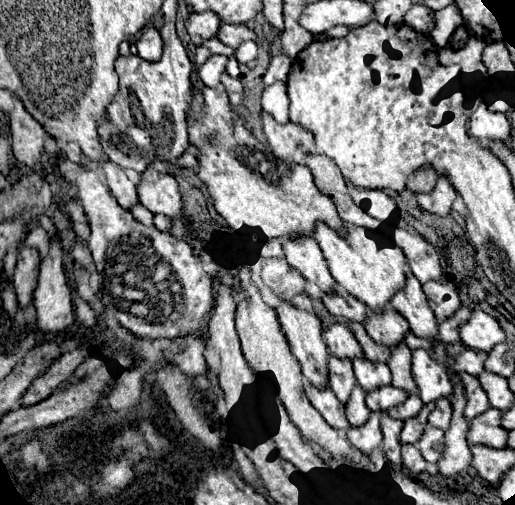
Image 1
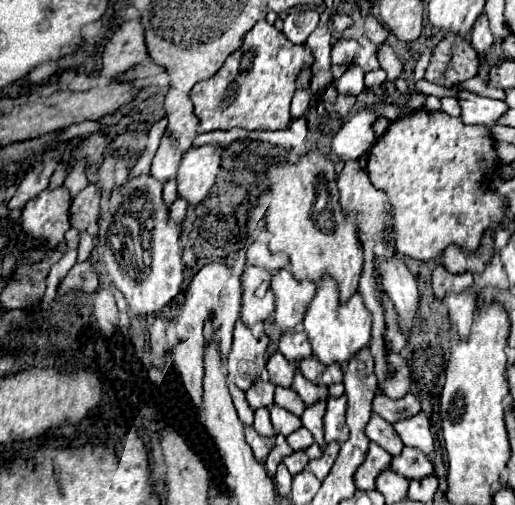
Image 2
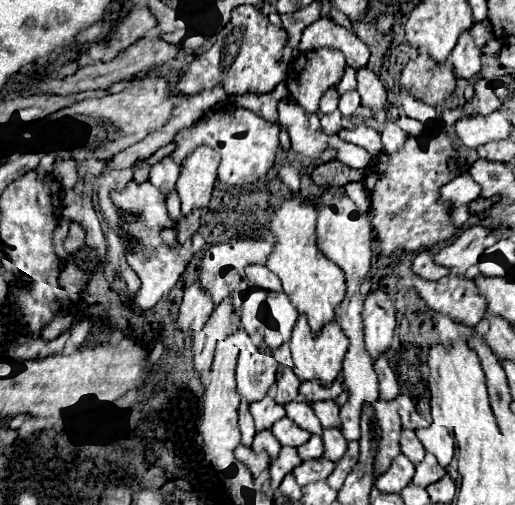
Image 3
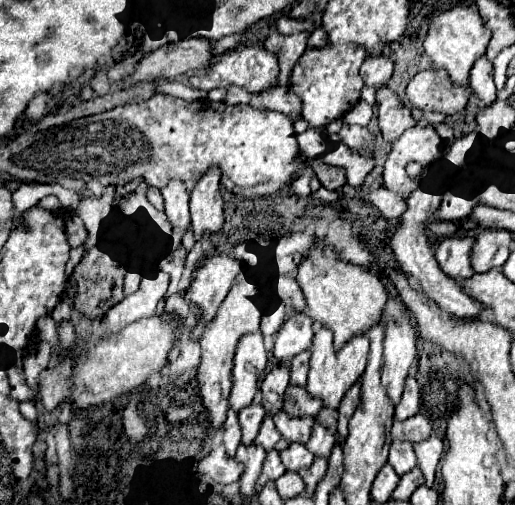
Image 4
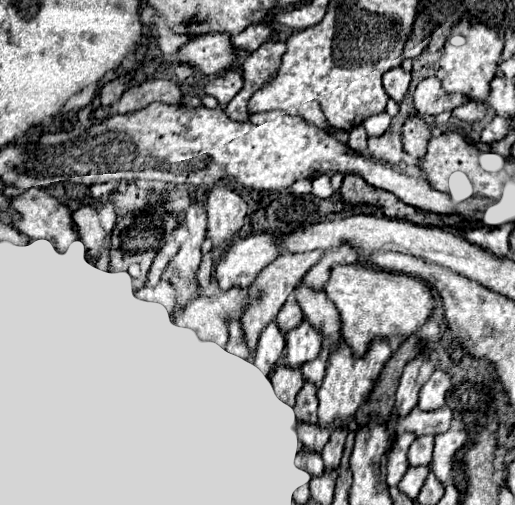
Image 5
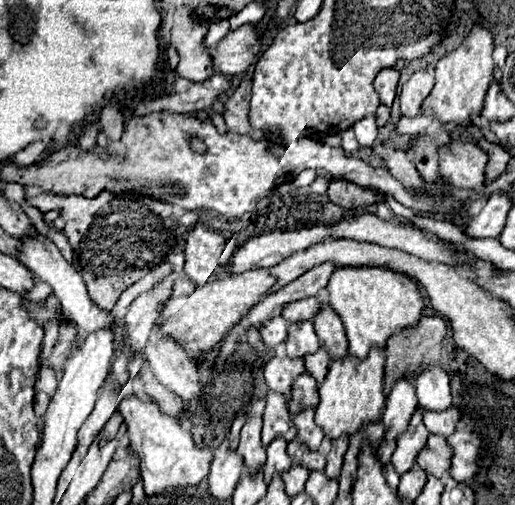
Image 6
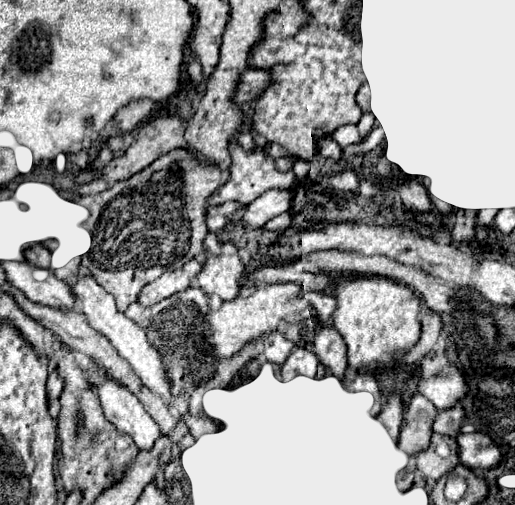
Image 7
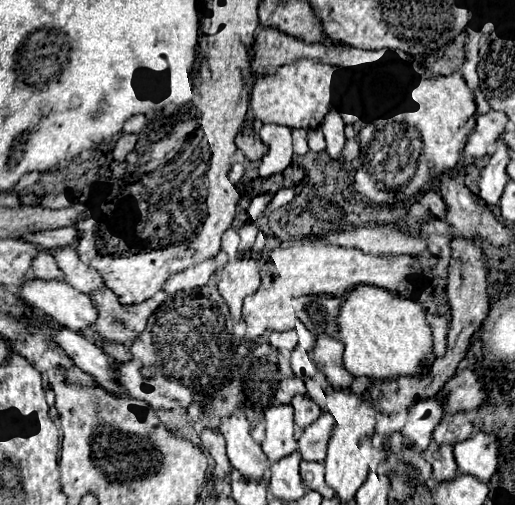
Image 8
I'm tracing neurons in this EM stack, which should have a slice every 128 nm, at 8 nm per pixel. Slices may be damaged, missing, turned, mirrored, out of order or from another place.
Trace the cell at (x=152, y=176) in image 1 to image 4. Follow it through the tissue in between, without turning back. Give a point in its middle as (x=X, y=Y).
(x=207, y=208)

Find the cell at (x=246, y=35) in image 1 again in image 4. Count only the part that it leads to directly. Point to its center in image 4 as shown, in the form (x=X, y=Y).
(x=394, y=118)

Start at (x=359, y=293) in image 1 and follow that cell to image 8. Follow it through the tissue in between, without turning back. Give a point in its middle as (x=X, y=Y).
(x=344, y=417)

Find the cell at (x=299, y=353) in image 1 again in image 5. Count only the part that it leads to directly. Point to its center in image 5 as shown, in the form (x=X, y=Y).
(x=271, y=344)

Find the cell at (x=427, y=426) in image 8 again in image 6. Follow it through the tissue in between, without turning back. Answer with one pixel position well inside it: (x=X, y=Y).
(x=412, y=441)

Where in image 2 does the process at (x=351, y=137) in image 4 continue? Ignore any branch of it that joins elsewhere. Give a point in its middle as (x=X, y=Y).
(x=344, y=105)

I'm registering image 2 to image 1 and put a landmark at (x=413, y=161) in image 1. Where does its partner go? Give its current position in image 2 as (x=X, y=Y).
(x=440, y=248)

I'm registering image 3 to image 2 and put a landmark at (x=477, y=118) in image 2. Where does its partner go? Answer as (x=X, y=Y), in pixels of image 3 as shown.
(x=464, y=134)

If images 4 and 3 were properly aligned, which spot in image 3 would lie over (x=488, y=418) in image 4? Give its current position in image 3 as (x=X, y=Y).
(x=478, y=402)

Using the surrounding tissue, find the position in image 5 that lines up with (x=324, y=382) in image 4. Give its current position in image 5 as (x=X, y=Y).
(x=335, y=379)

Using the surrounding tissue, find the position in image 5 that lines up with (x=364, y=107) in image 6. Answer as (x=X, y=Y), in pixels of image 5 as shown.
(x=375, y=115)

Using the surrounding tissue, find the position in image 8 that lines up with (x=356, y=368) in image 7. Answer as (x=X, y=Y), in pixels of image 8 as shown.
(x=349, y=367)

